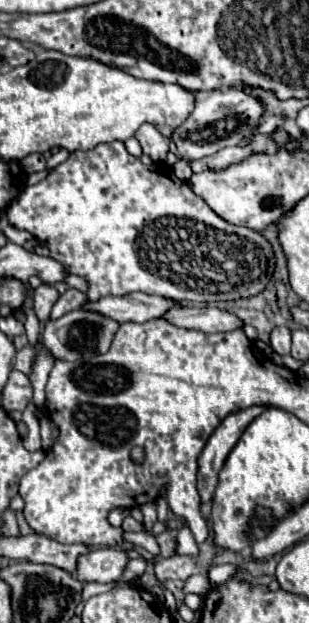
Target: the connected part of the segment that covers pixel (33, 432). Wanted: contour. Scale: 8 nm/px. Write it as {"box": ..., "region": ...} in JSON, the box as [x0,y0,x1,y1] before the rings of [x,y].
{"box":[22,403,40,451],"region":[[[30,403],[28,407],[26,407],[26,411],[22,413],[24,417],[24,423],[28,425],[28,437],[24,439],[24,447],[28,449],[28,451],[38,451],[40,449],[40,431],[38,431],[38,419],[34,417],[34,405]]]}

